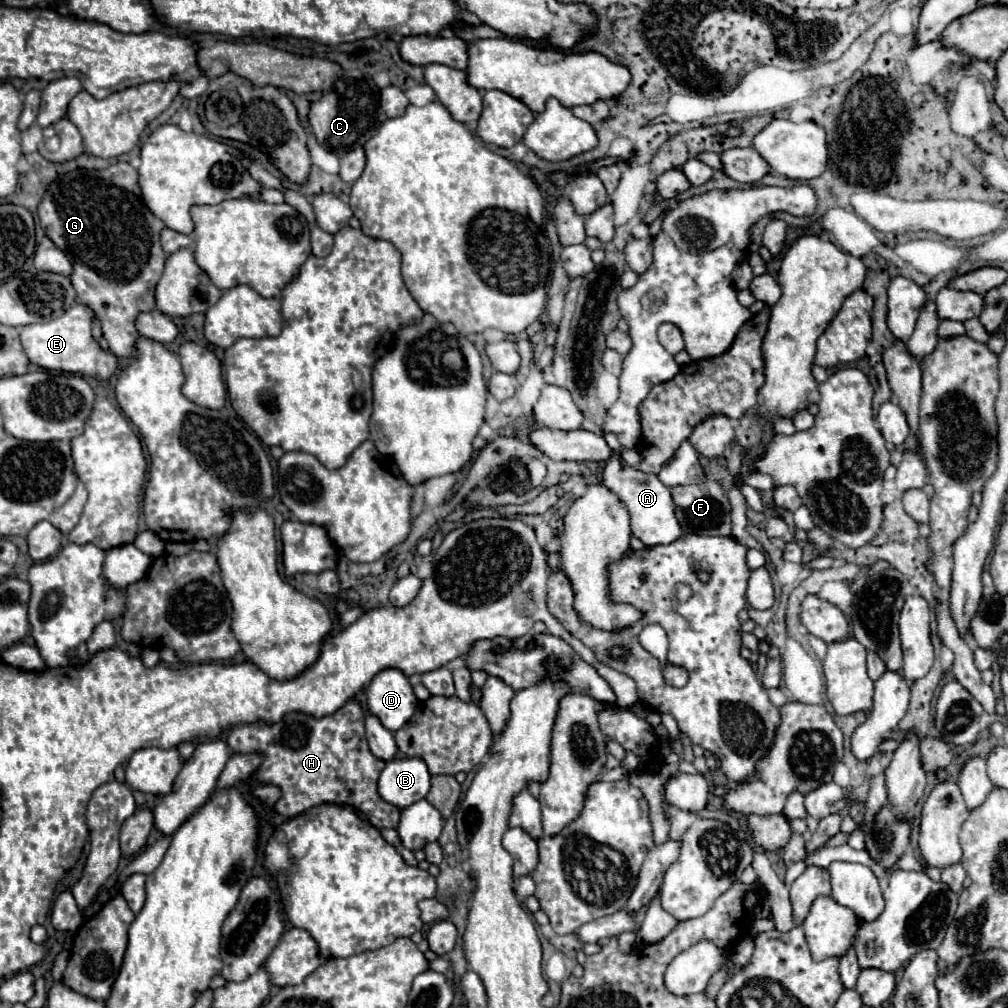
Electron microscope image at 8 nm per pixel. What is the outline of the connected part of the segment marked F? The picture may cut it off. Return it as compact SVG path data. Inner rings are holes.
M706 479L696 485L676 485L672 487L672 499L676 505L676 519L684 533L730 535L730 501L716 481Z

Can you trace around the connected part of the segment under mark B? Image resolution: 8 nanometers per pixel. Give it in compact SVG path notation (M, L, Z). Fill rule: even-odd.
M394 759L388 761L378 779L380 797L398 807L406 809L412 803L426 797L430 789L430 773L422 759Z

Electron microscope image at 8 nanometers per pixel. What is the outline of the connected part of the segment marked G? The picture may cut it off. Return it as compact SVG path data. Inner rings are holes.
M114 163L106 169L76 169L56 177L38 205L42 229L46 229L46 235L54 245L72 261L74 271L70 281L76 289L78 301L92 309L94 319L102 325L104 339L116 357L132 357L132 353L136 353L134 341L140 333L136 331L134 321L138 313L156 307L154 289L166 261L166 253L160 247L160 231L164 229L164 223L148 211L138 193L138 171L128 163Z

